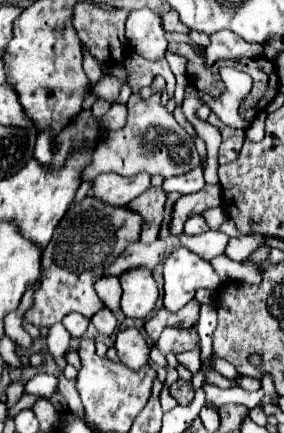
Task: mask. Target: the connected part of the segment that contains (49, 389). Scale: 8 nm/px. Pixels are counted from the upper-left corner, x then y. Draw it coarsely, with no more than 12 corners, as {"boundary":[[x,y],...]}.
{"boundary":[[36,375],[26,391],[48,397],[56,391],[56,375]]}

